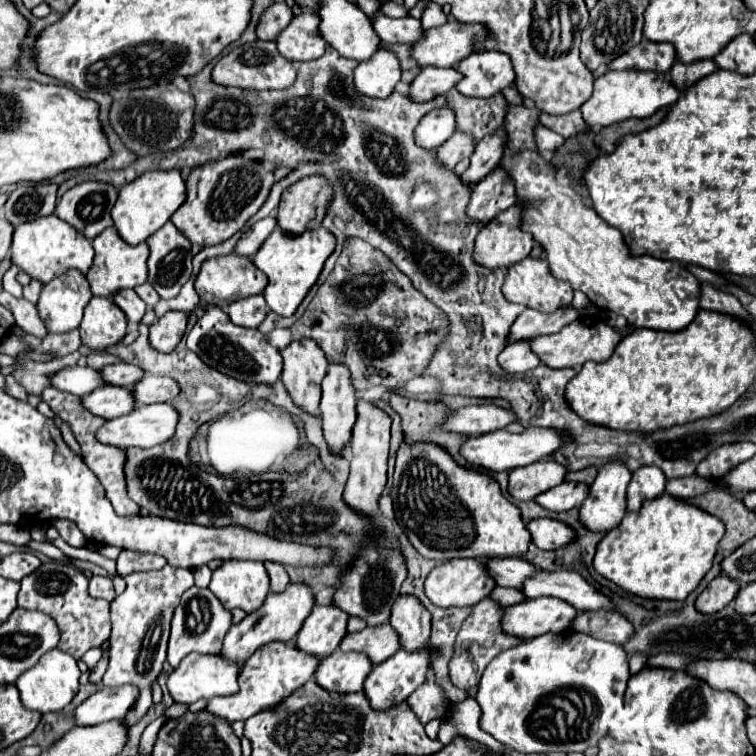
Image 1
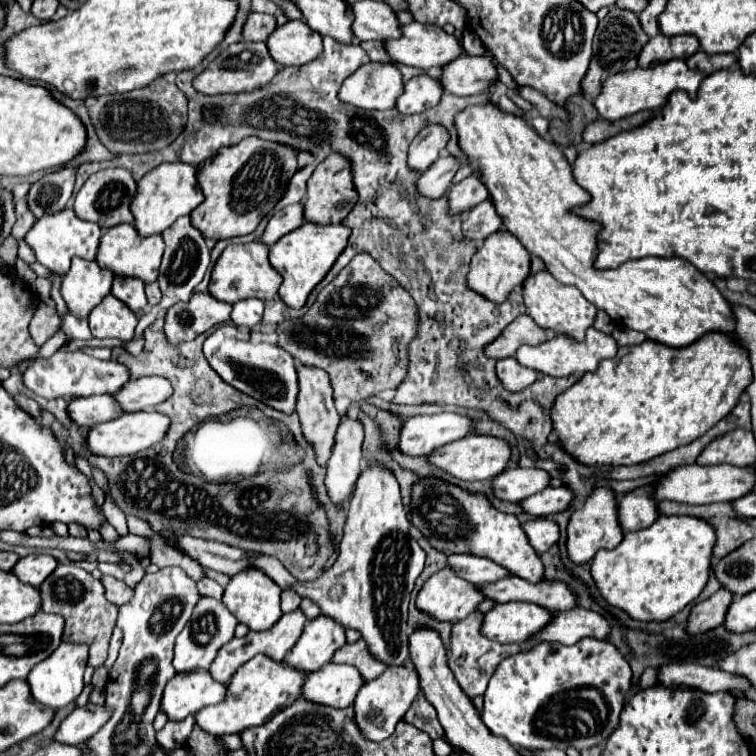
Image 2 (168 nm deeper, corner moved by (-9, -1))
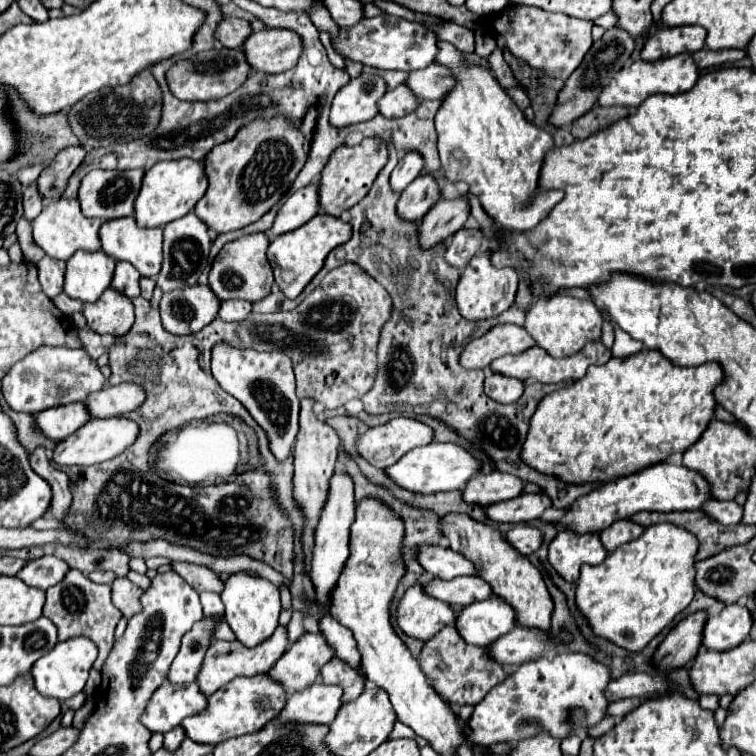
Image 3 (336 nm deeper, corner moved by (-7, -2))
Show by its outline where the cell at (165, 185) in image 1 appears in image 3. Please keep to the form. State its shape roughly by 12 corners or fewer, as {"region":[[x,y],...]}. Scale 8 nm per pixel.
{"region":[[159,162],[135,200],[137,224],[165,226],[203,198],[203,162]]}

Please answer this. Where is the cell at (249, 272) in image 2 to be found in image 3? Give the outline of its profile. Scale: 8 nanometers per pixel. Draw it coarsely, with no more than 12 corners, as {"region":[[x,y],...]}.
{"region":[[263,232],[221,248],[209,272],[219,300],[263,300],[273,270]]}

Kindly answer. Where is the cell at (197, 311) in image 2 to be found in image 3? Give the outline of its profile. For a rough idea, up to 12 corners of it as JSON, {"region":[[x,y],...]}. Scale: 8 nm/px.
{"region":[[209,286],[163,294],[159,314],[171,334],[193,334],[219,310]]}

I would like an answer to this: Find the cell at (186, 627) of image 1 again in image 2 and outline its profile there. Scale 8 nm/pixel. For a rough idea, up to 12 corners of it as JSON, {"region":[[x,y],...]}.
{"region":[[201,597],[175,639],[175,671],[209,669],[237,619]]}

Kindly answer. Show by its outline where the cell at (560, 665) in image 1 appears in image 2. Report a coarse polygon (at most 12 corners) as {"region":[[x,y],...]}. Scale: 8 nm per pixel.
{"region":[[609,641],[501,661],[481,719],[525,749],[591,749],[631,667]]}

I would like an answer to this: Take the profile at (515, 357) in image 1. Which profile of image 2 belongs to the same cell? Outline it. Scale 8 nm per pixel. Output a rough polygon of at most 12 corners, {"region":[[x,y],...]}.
{"region":[[515,357],[497,361],[505,389],[521,391],[539,375],[517,365]]}

